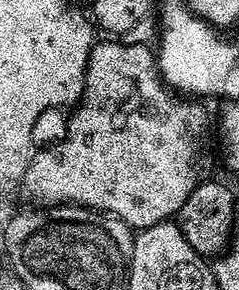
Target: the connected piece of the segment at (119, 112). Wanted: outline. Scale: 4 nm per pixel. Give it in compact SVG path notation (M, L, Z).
M114 38L95 43L94 49L90 51L88 66L86 67L86 85L82 91L82 98L73 109L74 117L66 128L66 137L59 144L46 148L43 152L33 153L30 165L20 185L21 195L26 195L31 205L34 206L77 206L85 208L94 214L105 214L115 216L123 220L131 230L141 230L148 226L156 226L160 222L177 217L180 206L188 202L188 194L196 190L196 186L211 175L210 167L216 164L216 152L210 149L210 132L212 136L212 116L201 108L199 101L194 98L183 98L175 94L167 87L165 80L159 72L155 53L147 45L124 45Z

